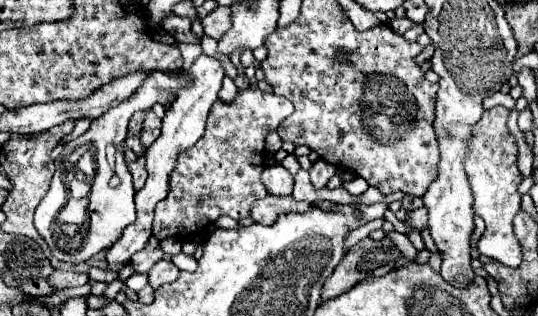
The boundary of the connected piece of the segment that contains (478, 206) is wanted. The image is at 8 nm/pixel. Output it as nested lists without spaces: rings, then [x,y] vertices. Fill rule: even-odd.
[[[492,107],[488,109],[482,119],[472,129],[470,151],[464,159],[464,169],[468,173],[472,195],[474,195],[474,215],[482,217],[486,229],[478,241],[478,253],[486,255],[502,265],[518,267],[522,261],[520,245],[512,233],[512,219],[520,211],[520,193],[518,185],[522,181],[516,159],[518,147],[514,137],[508,133],[506,127],[508,109],[506,107]]]

